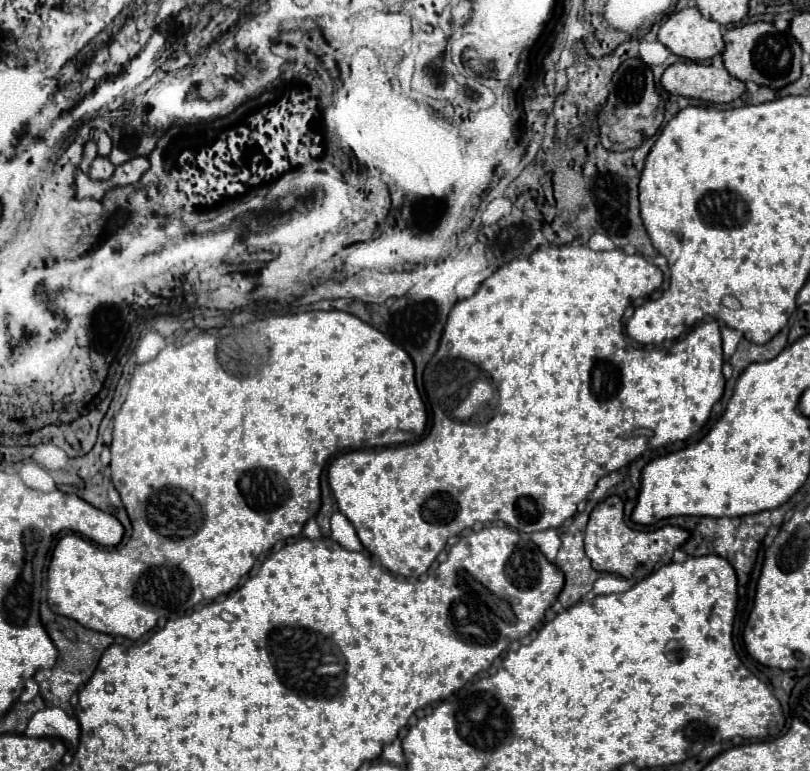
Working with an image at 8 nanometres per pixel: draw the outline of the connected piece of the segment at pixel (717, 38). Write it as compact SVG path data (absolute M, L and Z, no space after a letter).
M695 6L673 14L661 26L657 40L665 44L673 54L691 62L709 60L723 50L721 26L701 16Z

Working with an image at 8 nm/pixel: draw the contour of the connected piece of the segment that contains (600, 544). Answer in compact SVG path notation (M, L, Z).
M607 496L593 508L585 528L585 552L597 572L641 580L655 568L669 564L673 560L673 552L687 542L689 532L677 526L663 526L653 532L631 530L624 522L623 511L624 503L619 496Z

